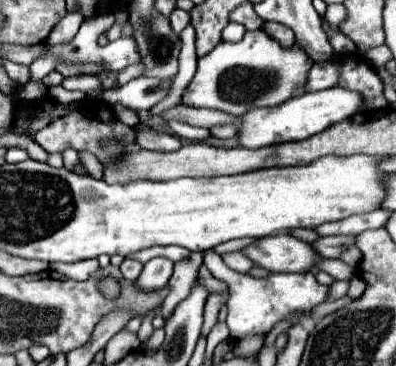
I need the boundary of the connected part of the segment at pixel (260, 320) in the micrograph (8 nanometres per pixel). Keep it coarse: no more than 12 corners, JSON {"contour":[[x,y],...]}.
{"contour":[[213,249],[203,265],[227,283],[231,339],[269,333],[327,299],[313,273],[255,278]]}

